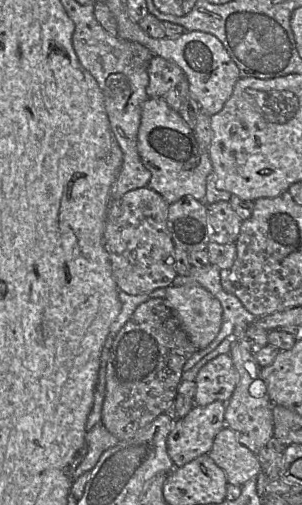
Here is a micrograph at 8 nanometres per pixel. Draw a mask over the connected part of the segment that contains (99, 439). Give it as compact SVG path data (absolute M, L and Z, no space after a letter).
M102 397L98 423L86 433L85 440L88 450L81 463L74 471L74 480L79 478L84 473L90 472L98 462L102 453L114 447L119 442L119 439L110 433L101 421L103 401L104 397Z

